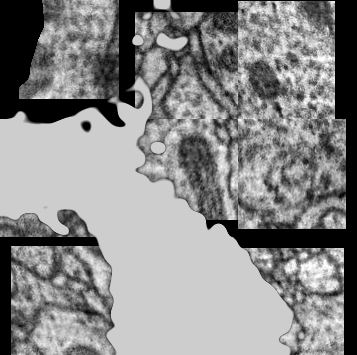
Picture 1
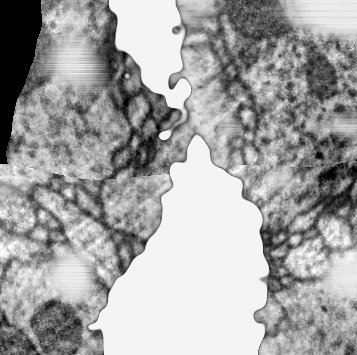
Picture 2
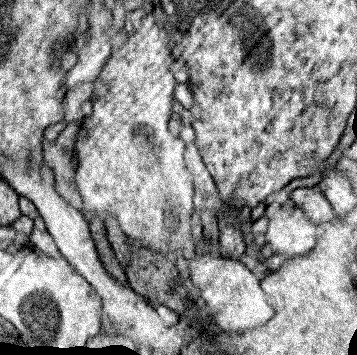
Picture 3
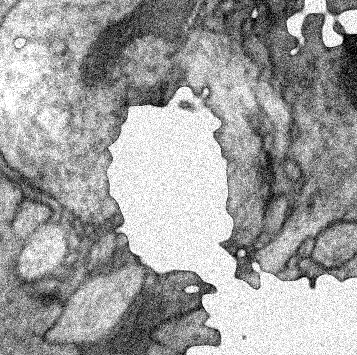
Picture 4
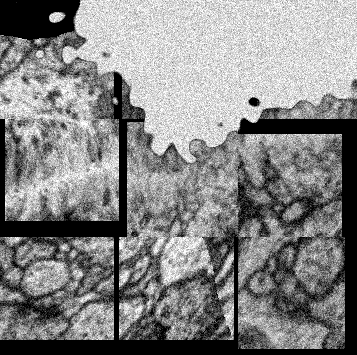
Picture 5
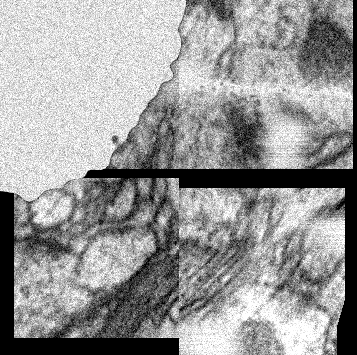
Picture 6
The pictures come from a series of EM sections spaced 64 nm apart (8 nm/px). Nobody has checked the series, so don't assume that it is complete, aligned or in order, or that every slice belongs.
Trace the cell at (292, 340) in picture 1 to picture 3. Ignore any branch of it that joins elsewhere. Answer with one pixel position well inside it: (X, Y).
(224, 285)

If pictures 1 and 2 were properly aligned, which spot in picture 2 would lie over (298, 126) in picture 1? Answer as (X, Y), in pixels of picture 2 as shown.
(346, 136)

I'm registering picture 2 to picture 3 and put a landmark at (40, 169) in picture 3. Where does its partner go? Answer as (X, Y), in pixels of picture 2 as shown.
(61, 185)

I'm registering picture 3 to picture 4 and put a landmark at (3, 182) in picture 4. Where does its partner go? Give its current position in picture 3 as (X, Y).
(335, 172)

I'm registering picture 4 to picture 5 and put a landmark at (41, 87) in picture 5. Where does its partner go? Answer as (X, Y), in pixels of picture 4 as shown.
(39, 26)

